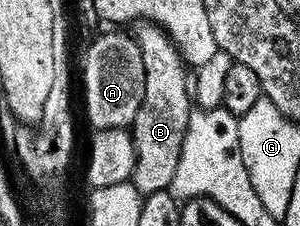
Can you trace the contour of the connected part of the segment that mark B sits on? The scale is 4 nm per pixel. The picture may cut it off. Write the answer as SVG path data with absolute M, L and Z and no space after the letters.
M148 20L142 21L137 28L135 37L143 52L145 65L145 91L143 104L139 104L139 112L131 127L135 144L135 168L131 181L144 196L168 190L175 176L175 164L183 148L183 136L187 132L191 109L191 82L188 77L185 79L187 63L169 35Z

